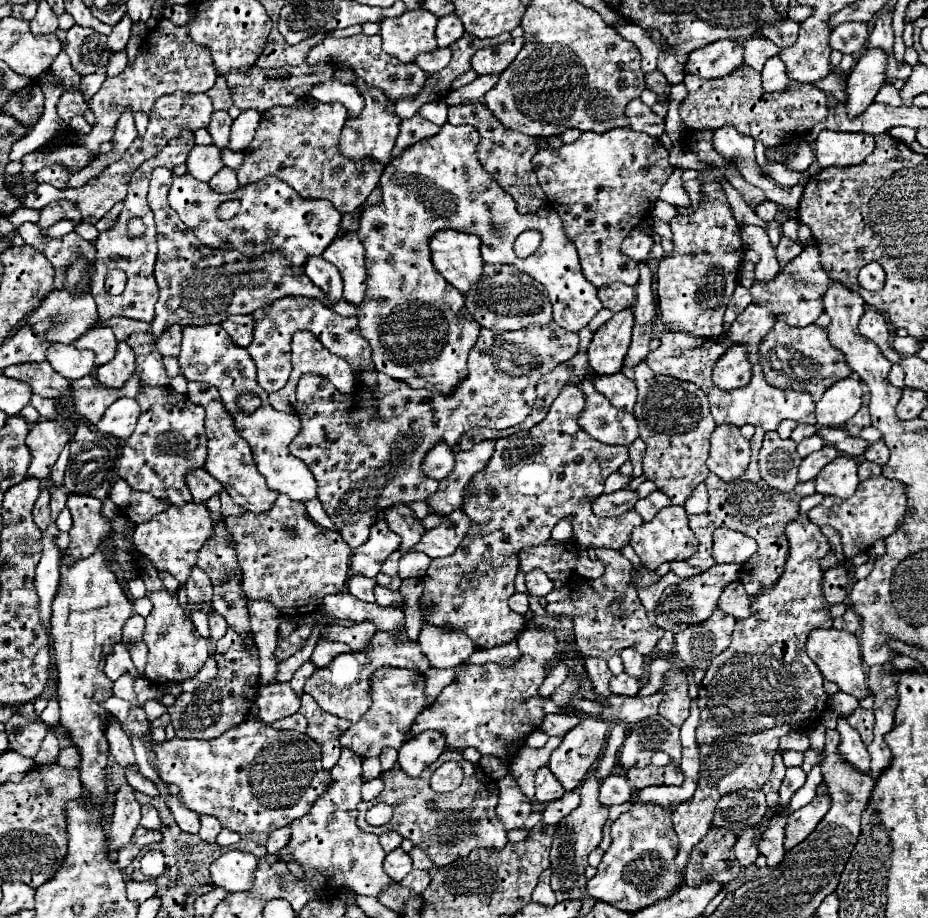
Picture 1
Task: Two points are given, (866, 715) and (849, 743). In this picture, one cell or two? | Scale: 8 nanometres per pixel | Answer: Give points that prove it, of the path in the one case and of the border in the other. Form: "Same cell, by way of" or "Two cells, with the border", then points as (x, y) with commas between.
Two cells, with the border (845, 717), (845, 719), (848, 721), (848, 724), (851, 724), (852, 728), (855, 728), (860, 733), (862, 742), (864, 742), (864, 744), (867, 747)

